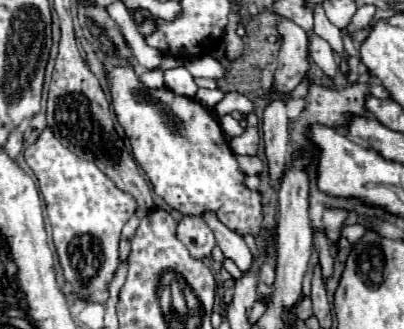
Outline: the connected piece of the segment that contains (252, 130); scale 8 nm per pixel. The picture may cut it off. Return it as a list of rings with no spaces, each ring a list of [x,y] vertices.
[[[249,113],[247,115],[247,129],[243,131],[243,135],[235,137],[231,141],[231,149],[233,153],[239,153],[239,155],[255,155],[257,153],[257,147],[259,147],[259,129],[257,129],[257,115],[255,113]]]

